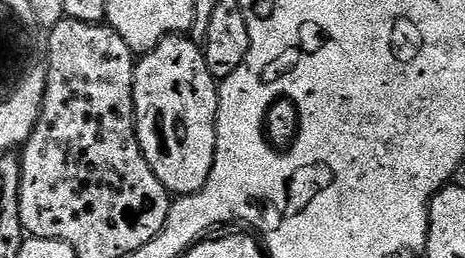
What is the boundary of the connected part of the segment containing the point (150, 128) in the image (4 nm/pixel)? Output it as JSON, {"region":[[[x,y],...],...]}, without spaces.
{"region":[[[188,34],[169,35],[155,49],[144,52],[133,68],[133,113],[137,121],[137,139],[155,177],[174,196],[201,191],[207,185],[217,144],[218,80],[207,69],[202,44]]]}

